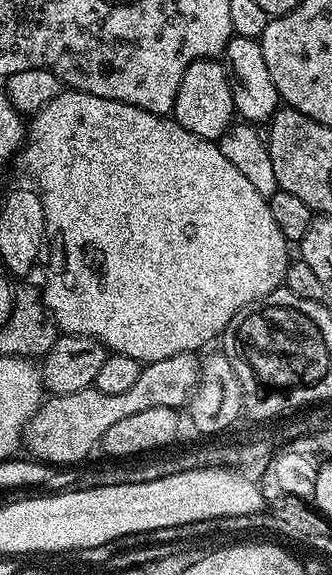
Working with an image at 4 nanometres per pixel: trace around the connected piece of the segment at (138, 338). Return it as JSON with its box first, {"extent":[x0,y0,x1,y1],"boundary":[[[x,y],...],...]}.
{"extent":[17,89,289,365],"boundary":[[[63,89],[30,120],[17,159],[23,162],[24,172],[28,176],[43,175],[43,191],[47,191],[44,215],[51,215],[51,227],[59,231],[59,247],[63,247],[63,279],[55,279],[55,287],[51,287],[51,291],[41,291],[41,294],[48,313],[55,318],[55,324],[64,335],[93,337],[108,352],[128,355],[146,365],[177,353],[202,352],[206,343],[214,339],[216,342],[222,336],[229,321],[233,321],[233,317],[237,317],[245,305],[254,299],[264,299],[270,291],[280,290],[284,286],[289,244],[281,229],[277,229],[277,221],[273,221],[267,199],[257,193],[257,189],[253,189],[252,183],[236,169],[233,161],[221,153],[218,142],[197,137],[197,133],[189,133],[189,129],[182,127],[174,117],[154,115],[137,105],[97,97],[93,93]]]}

